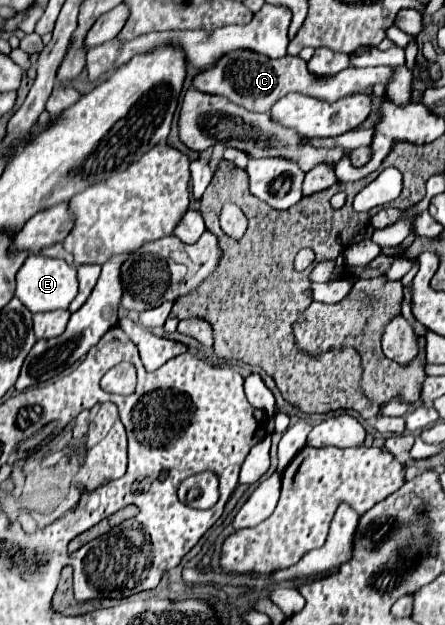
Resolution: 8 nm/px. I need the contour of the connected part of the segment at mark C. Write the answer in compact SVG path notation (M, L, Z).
M236 49L232 53L222 55L212 67L200 71L192 85L198 91L210 93L210 95L222 95L230 99L234 105L240 105L248 111L258 111L266 113L270 107L282 99L288 93L302 93L310 95L322 101L338 101L342 97L348 97L358 91L366 91L374 85L382 85L388 89L388 83L394 77L394 67L366 67L366 69L354 69L348 67L336 75L328 77L318 77L308 71L308 63L300 59L298 55L286 55L282 59L270 59L266 55L258 55L250 49Z

